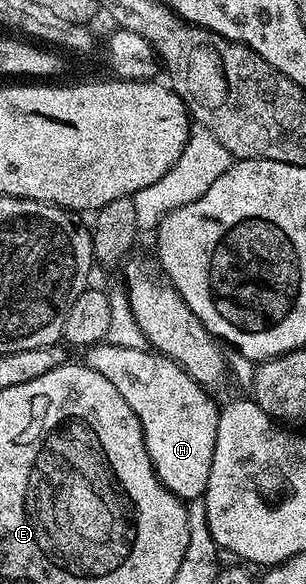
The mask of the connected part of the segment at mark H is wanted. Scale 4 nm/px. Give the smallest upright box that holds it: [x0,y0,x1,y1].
[84,343,219,498]

